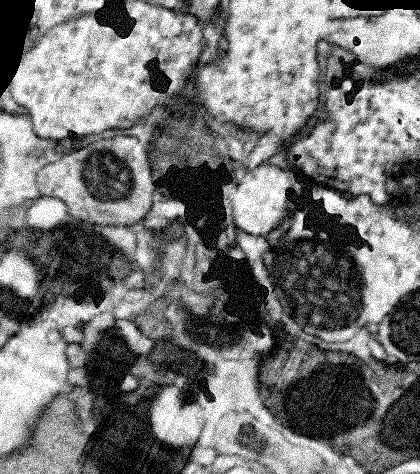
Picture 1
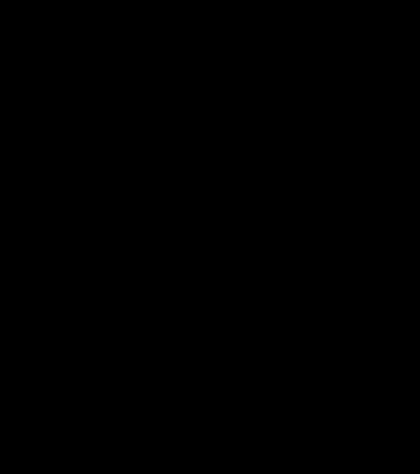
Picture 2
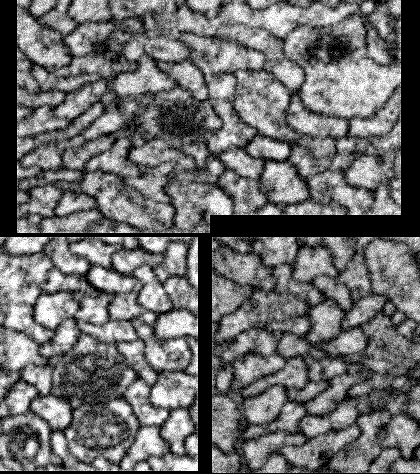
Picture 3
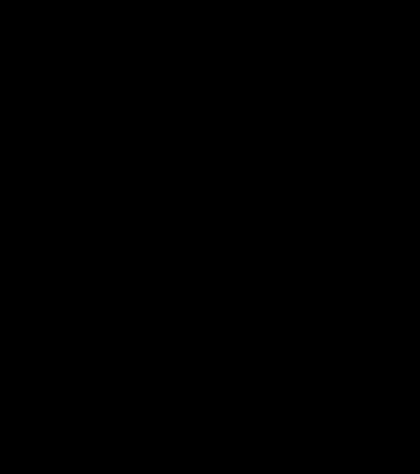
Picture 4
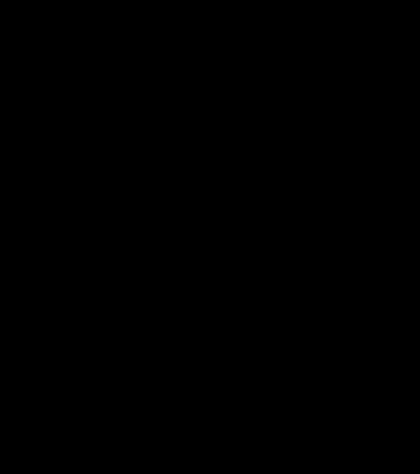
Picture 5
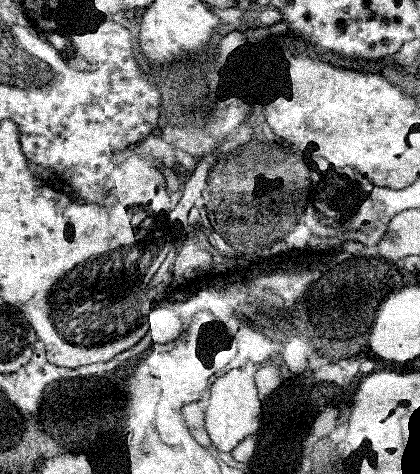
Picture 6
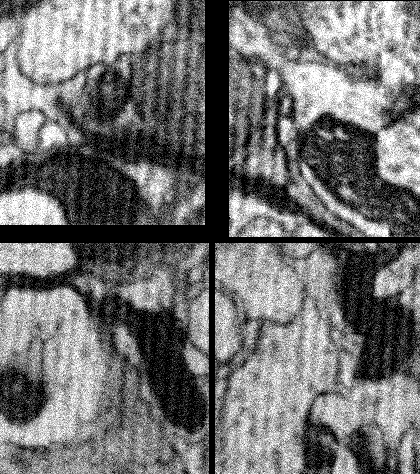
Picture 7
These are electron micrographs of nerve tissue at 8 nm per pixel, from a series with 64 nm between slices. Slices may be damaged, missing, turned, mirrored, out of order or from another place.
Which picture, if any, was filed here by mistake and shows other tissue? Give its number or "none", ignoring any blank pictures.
3

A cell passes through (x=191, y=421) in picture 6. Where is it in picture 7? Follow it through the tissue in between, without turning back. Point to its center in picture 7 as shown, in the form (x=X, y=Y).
(x=248, y=332)

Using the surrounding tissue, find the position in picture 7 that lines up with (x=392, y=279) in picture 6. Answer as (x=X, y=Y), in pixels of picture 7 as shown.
(x=48, y=178)

